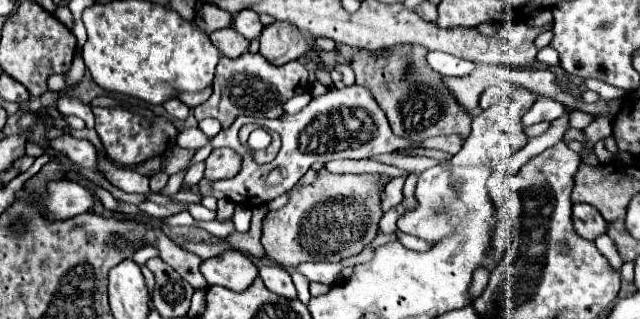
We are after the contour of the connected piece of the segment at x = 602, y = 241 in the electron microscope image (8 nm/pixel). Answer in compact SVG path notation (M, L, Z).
M601 235L601 237L595 239L593 243L595 243L597 249L607 257L607 261L611 263L611 267L613 267L615 271L619 271L619 269L621 269L621 261L619 261L619 257L617 257L615 245L611 245L611 239L607 239L607 235Z

